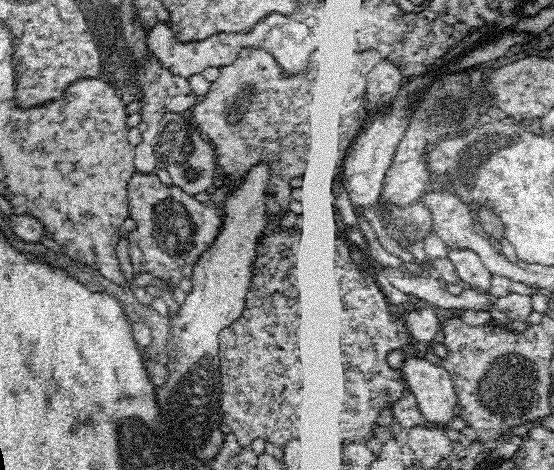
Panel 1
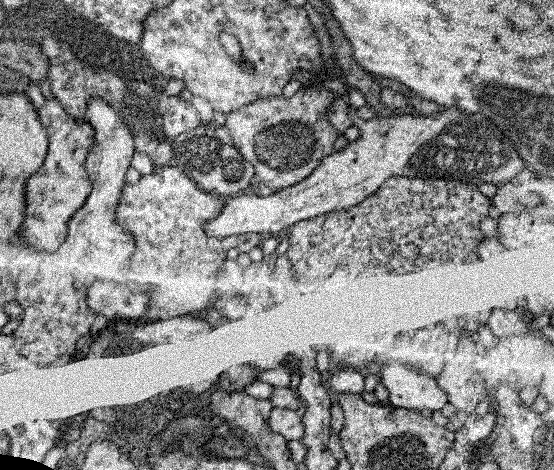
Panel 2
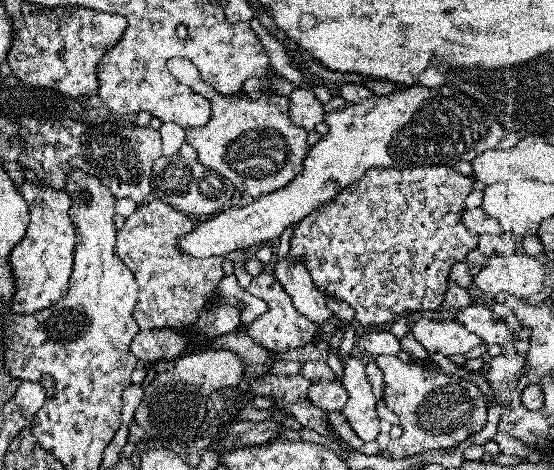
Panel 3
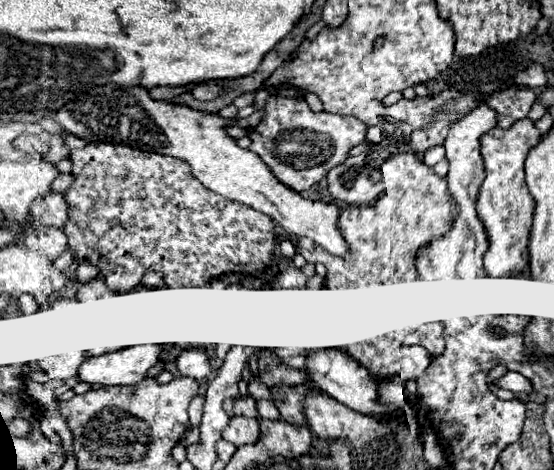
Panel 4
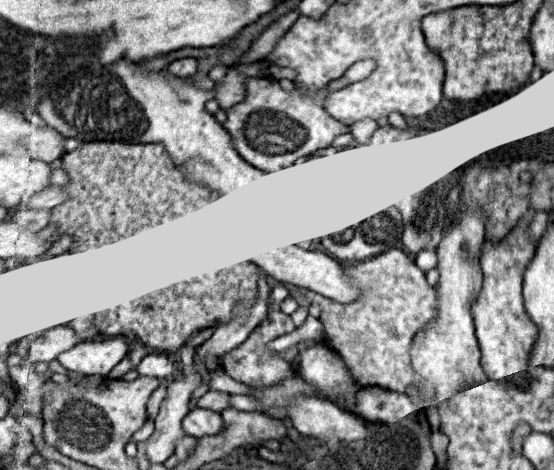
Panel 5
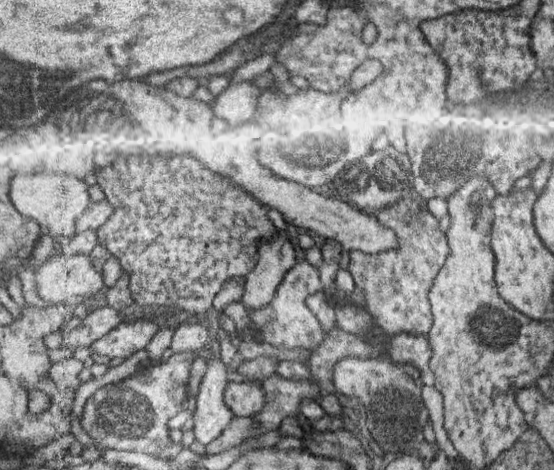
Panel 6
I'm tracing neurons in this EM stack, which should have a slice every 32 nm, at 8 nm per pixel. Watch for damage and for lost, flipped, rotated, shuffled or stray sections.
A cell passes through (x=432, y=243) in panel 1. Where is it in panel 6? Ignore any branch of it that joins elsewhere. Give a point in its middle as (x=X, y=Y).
(x=291, y=370)

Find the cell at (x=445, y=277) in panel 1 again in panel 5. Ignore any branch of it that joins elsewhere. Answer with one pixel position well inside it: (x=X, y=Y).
(x=215, y=401)

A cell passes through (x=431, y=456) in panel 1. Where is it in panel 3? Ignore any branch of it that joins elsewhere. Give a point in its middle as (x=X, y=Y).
(x=477, y=319)

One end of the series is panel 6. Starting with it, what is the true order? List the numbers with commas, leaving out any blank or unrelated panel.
6, 3, 5, 2, 4, 1

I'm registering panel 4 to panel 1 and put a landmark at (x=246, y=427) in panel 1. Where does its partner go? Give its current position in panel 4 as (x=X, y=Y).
(x=85, y=159)

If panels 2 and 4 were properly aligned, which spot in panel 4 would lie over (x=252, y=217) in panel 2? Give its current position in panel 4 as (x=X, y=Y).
(x=312, y=221)

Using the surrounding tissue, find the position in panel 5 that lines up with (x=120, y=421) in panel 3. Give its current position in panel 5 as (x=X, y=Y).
(x=448, y=466)

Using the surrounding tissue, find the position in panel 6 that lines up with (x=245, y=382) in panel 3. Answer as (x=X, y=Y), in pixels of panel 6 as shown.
(x=329, y=389)

